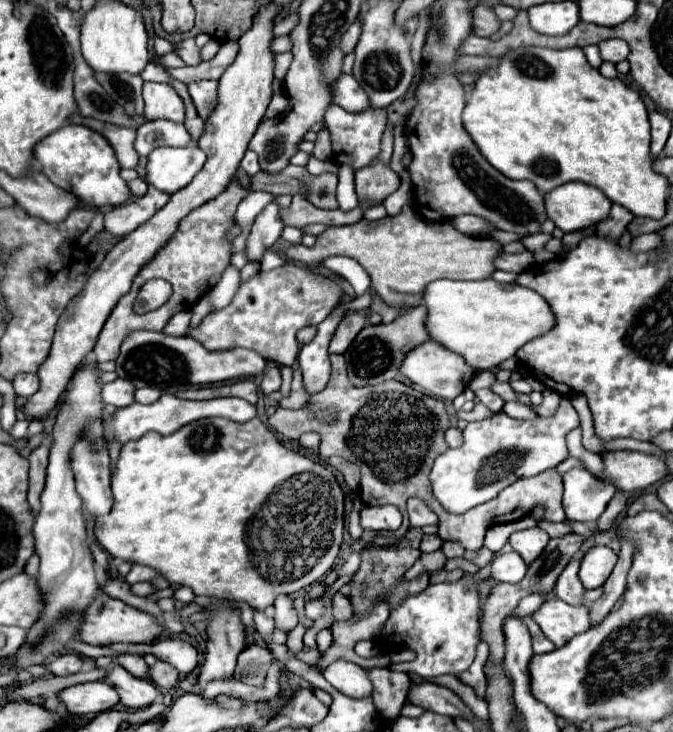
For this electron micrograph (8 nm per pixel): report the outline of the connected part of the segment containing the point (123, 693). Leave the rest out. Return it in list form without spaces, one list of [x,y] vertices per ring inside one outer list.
[[[120,664],[110,666],[110,674],[106,676],[106,682],[118,690],[122,704],[130,710],[146,708],[156,698],[162,696],[162,690],[154,682],[128,674]]]

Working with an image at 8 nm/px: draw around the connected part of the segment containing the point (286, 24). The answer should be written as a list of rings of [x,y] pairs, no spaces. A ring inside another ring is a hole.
[[[288,14],[286,18],[278,20],[278,22],[274,24],[274,36],[284,36],[284,34],[288,34],[288,32],[296,26],[296,22],[298,22],[298,16],[296,16],[296,14]]]

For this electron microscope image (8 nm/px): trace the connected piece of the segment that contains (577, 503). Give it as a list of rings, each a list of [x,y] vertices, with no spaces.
[[[574,468],[564,476],[564,510],[568,520],[596,522],[616,494],[612,484],[600,482],[584,468]]]

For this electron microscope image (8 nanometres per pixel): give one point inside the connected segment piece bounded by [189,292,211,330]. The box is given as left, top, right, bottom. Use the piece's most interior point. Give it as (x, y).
(202, 309)

